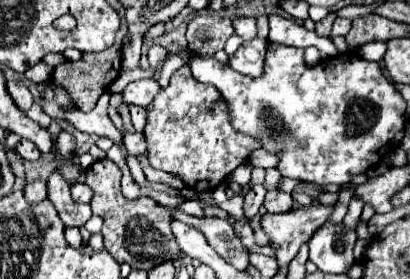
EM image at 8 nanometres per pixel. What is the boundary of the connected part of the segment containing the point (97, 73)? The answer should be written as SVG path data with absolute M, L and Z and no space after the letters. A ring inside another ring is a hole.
M123 20L123 26L121 26L121 30L117 34L117 40L115 40L115 46L111 46L105 52L83 54L81 60L63 62L53 70L53 82L67 90L73 106L77 106L79 110L91 112L95 108L99 96L105 92L105 88L119 76L119 72L121 72L121 46L123 46L123 36L125 34L127 34L127 28L125 28L125 20Z

